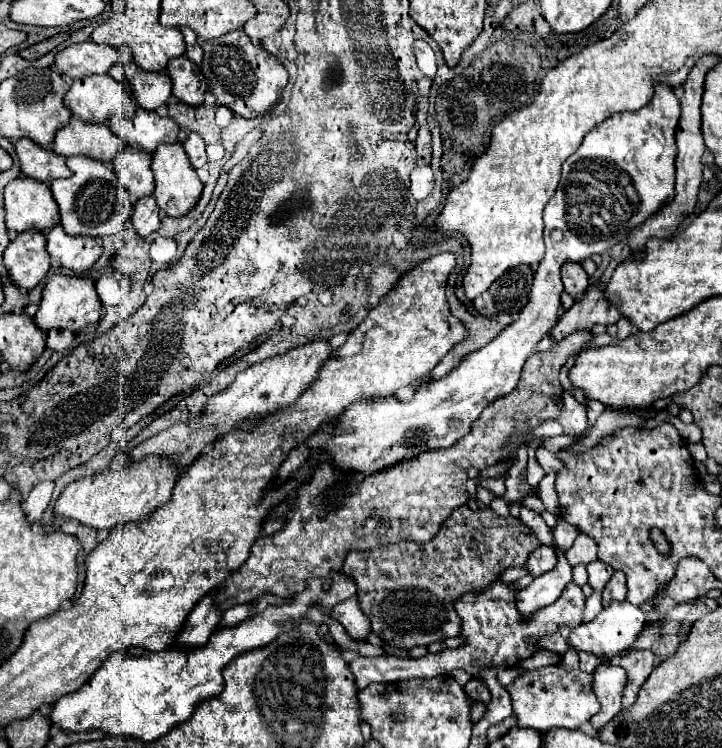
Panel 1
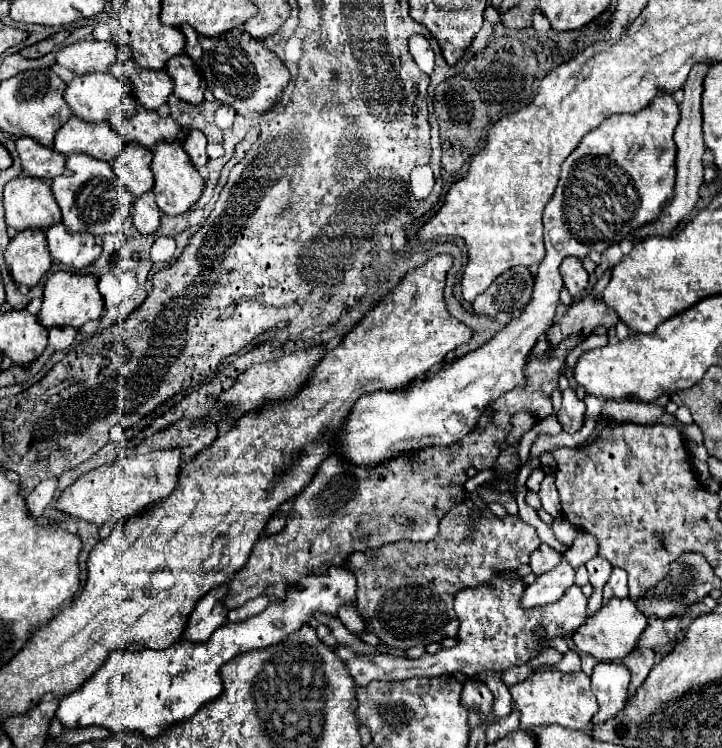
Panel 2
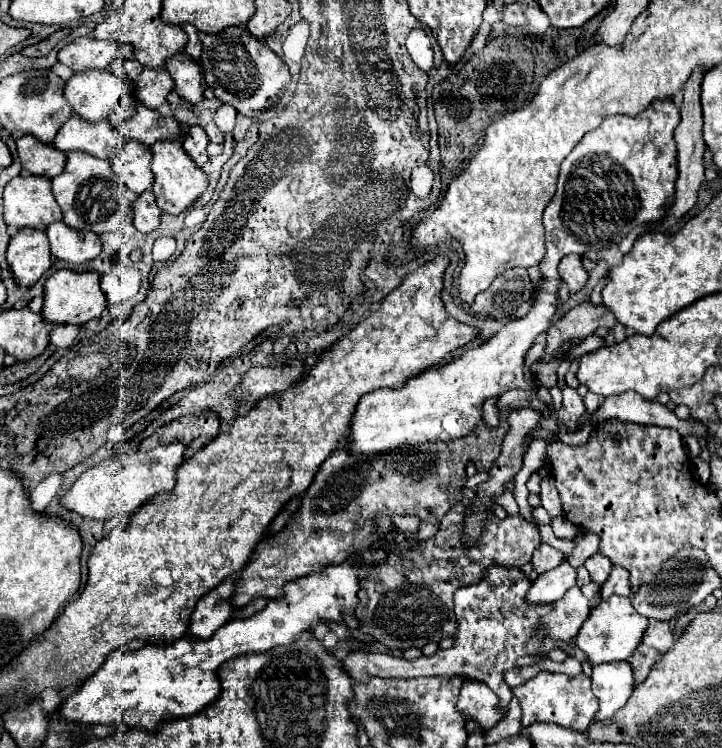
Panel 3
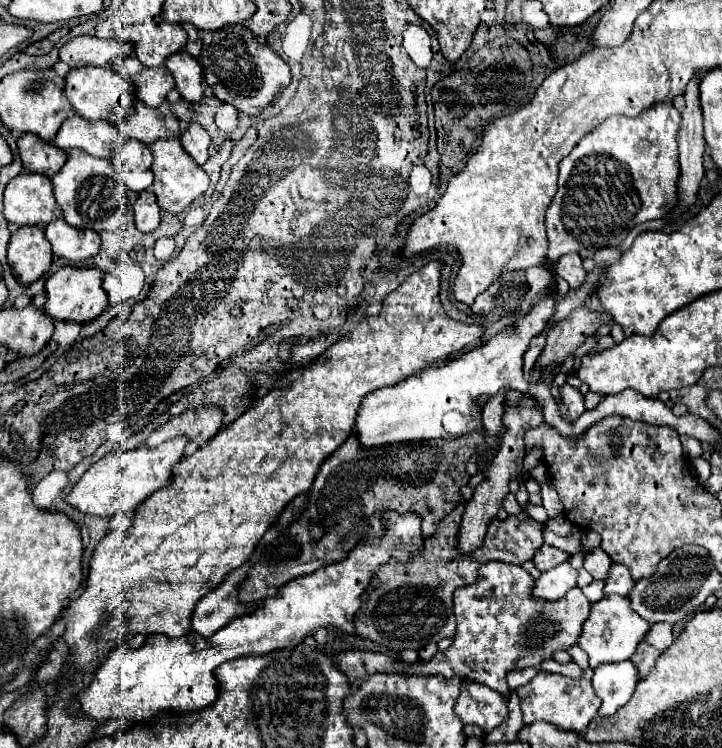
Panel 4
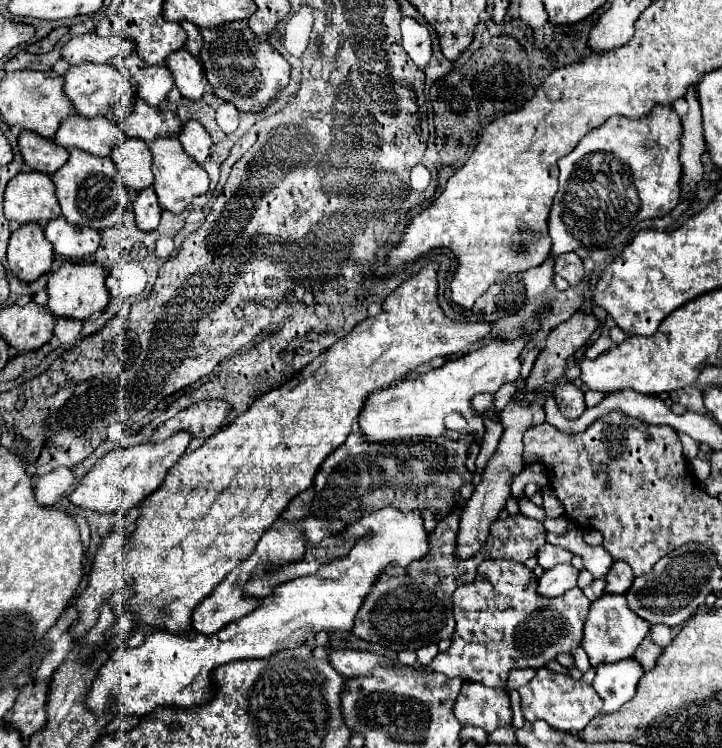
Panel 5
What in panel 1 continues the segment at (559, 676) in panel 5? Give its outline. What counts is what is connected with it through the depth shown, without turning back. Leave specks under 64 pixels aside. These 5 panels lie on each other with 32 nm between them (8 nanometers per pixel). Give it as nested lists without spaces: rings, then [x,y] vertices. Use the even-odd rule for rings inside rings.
[[[544,666],[540,670],[530,670],[524,676],[516,678],[508,692],[512,696],[512,708],[518,716],[520,728],[548,730],[548,728],[582,728],[598,712],[600,704],[592,690],[592,674],[582,670],[562,670],[558,666]]]

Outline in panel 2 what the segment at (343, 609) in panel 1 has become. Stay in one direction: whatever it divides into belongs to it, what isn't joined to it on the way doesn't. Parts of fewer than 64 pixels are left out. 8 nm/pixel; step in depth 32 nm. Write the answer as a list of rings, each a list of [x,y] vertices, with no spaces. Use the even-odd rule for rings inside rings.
[[[356,606],[340,610],[340,616],[338,616],[338,618],[342,620],[342,624],[344,624],[350,632],[362,632],[362,630],[364,630],[364,620],[360,620],[360,616],[358,616],[358,612],[356,612]]]

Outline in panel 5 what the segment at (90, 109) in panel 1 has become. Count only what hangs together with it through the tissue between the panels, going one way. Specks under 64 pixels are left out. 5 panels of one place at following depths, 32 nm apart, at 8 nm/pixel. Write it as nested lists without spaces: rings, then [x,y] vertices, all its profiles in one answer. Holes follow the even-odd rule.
[[[82,62],[78,66],[70,66],[64,72],[64,82],[66,82],[64,84],[64,92],[72,100],[76,112],[82,114],[82,116],[88,116],[88,118],[106,116],[114,108],[116,100],[124,92],[128,92],[132,88],[130,80],[126,80],[118,72],[116,66],[112,66],[112,64],[94,64],[94,62]]]

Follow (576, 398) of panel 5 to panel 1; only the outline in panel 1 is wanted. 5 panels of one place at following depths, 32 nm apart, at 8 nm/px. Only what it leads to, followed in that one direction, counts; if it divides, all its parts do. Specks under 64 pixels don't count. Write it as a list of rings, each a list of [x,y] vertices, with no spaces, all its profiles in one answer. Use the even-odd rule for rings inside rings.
[[[570,392],[562,394],[562,410],[558,422],[570,436],[582,434],[586,430],[586,406],[580,404]]]

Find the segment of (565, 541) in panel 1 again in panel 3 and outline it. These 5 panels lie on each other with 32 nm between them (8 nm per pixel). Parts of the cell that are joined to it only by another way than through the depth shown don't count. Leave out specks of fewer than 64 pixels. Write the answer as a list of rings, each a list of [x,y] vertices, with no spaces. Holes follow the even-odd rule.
[[[564,516],[554,518],[554,520],[550,522],[550,526],[552,526],[552,530],[554,530],[554,534],[556,534],[558,538],[574,538],[576,532],[578,532],[578,528],[576,528],[572,522],[568,522]]]

